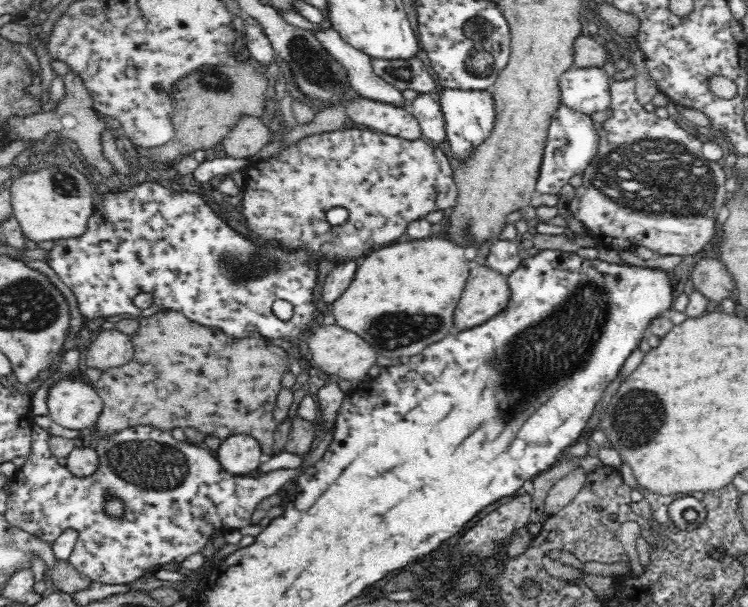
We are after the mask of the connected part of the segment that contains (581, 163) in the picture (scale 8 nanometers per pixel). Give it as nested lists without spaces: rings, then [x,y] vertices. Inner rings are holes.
[[[562,105],[553,114],[550,121],[542,162],[535,190],[539,194],[559,195],[568,180],[576,174],[582,174],[593,161],[599,149],[599,131],[594,129],[590,115],[576,112]]]

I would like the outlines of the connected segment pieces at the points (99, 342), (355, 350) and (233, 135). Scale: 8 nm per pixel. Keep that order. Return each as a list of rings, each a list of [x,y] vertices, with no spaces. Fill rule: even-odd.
[[[103,330],[96,340],[90,344],[90,349],[86,355],[86,365],[96,367],[103,372],[124,366],[134,354],[134,346],[131,336],[126,336],[120,330]]]
[[[324,324],[310,332],[306,340],[312,356],[312,363],[319,367],[320,373],[336,375],[340,379],[352,383],[352,390],[368,378],[368,371],[377,364],[377,354],[368,342],[365,342],[358,334],[349,332],[340,325]]]
[[[241,116],[222,140],[226,156],[235,159],[252,158],[273,137],[273,130],[266,128],[260,118]]]

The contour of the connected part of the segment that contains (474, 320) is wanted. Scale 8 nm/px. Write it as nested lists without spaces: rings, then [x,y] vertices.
[[[484,265],[470,271],[468,284],[454,310],[454,326],[468,330],[480,326],[505,310],[510,302],[507,276]]]

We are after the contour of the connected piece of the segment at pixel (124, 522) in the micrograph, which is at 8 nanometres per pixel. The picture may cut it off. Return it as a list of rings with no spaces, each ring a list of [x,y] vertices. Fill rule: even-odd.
[[[35,421],[32,422],[31,435],[30,456],[10,478],[3,517],[48,544],[53,544],[66,528],[77,530],[78,538],[68,563],[93,582],[102,584],[127,585],[139,578],[141,573],[151,573],[163,564],[180,565],[190,554],[200,552],[217,529],[223,532],[250,526],[257,504],[278,493],[284,484],[292,482],[305,472],[300,465],[293,469],[271,470],[261,476],[235,475],[224,470],[216,455],[204,445],[178,442],[168,431],[150,425],[136,425],[102,438],[95,448],[99,456],[99,467],[91,475],[77,477],[66,466],[57,462],[49,448],[52,435]],[[112,496],[119,498],[125,506],[125,511],[119,517],[108,515],[104,511],[104,502]]]

